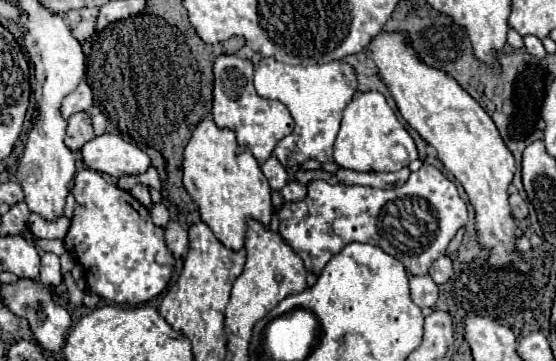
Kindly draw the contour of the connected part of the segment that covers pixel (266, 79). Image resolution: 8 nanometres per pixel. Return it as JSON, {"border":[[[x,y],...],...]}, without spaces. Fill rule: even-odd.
{"border":[[[262,58],[254,68],[254,86],[262,98],[282,102],[296,122],[294,132],[284,136],[274,148],[274,156],[284,168],[300,166],[310,158],[332,162],[332,146],[338,134],[342,110],[348,106],[358,86],[356,72],[348,62],[336,60],[314,66],[290,66],[274,58]]]}

